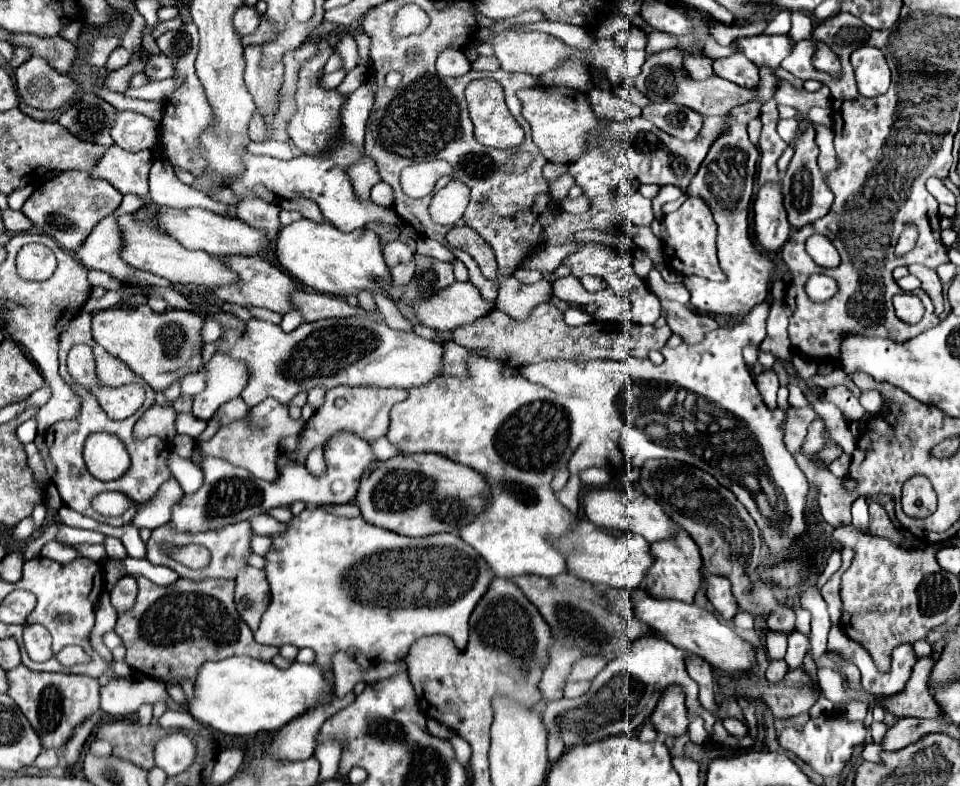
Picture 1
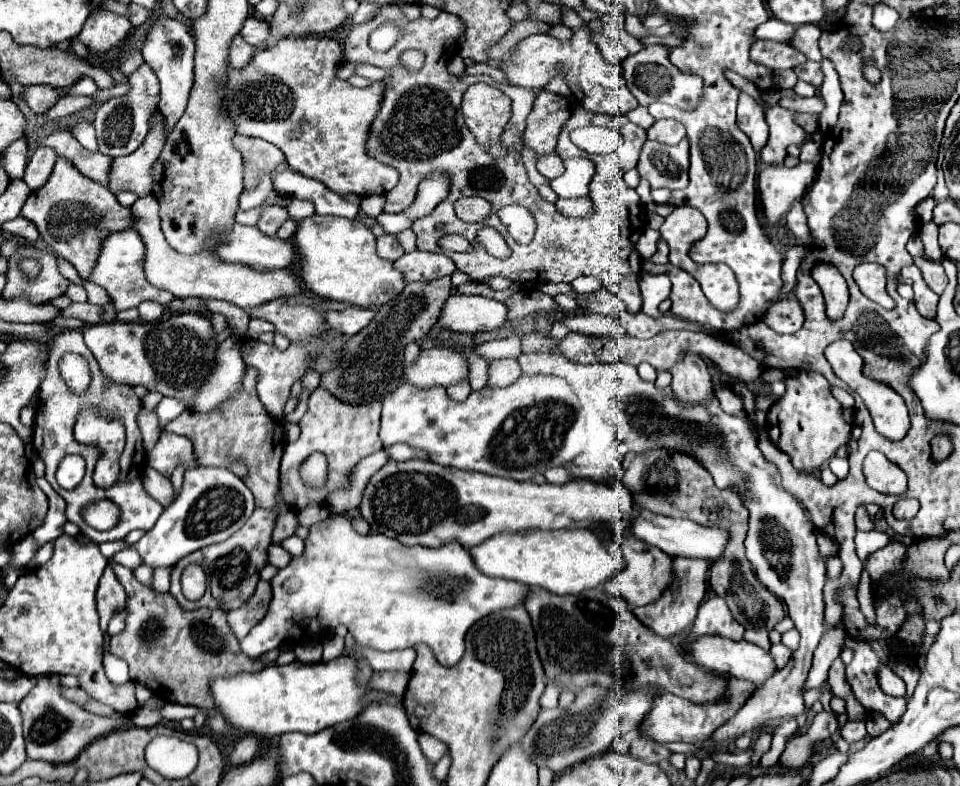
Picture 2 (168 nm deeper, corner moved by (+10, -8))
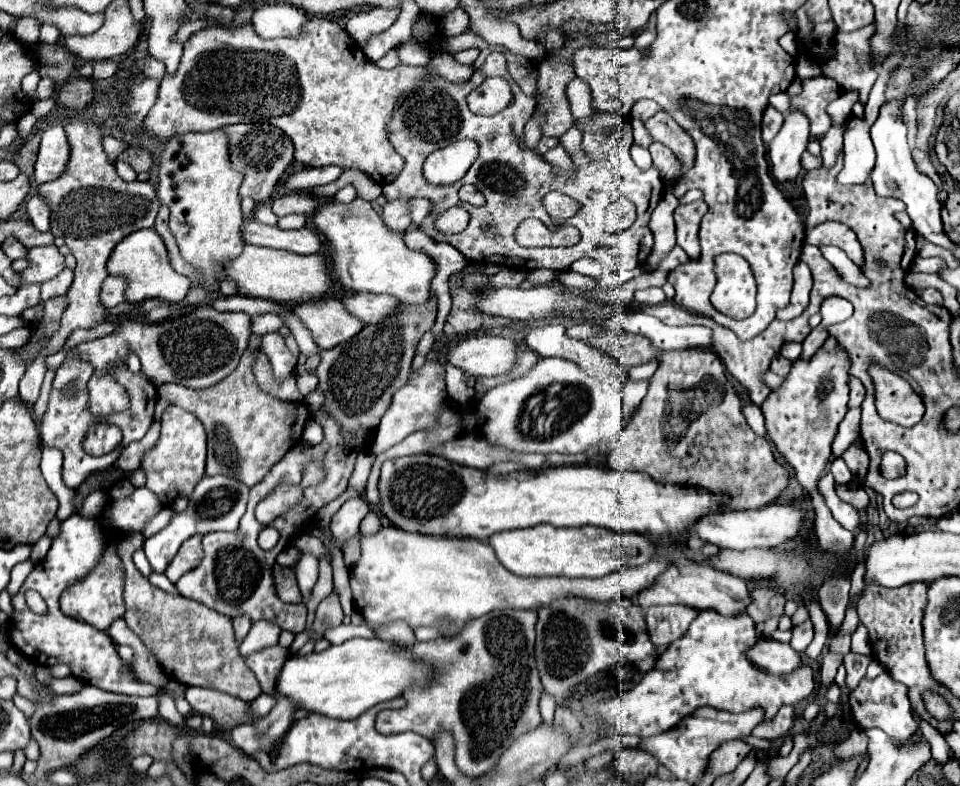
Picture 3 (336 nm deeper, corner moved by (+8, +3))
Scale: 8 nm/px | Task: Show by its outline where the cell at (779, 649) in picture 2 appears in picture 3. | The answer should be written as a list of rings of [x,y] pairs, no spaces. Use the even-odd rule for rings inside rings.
[[[808,619],[808,621],[804,621],[802,625],[798,625],[798,627],[794,629],[794,635],[792,635],[790,645],[792,645],[798,653],[804,653],[806,647],[810,645],[812,637],[814,637],[814,625],[812,625],[812,621]]]

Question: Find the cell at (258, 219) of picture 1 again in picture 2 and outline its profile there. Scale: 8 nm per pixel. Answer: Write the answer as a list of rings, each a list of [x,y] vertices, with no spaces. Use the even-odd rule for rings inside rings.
[[[266,206],[266,208],[262,208],[262,214],[260,214],[260,218],[258,218],[256,228],[258,228],[262,234],[266,234],[266,236],[274,236],[276,230],[280,228],[280,224],[282,224],[286,218],[288,218],[286,208],[282,208],[282,206]]]

